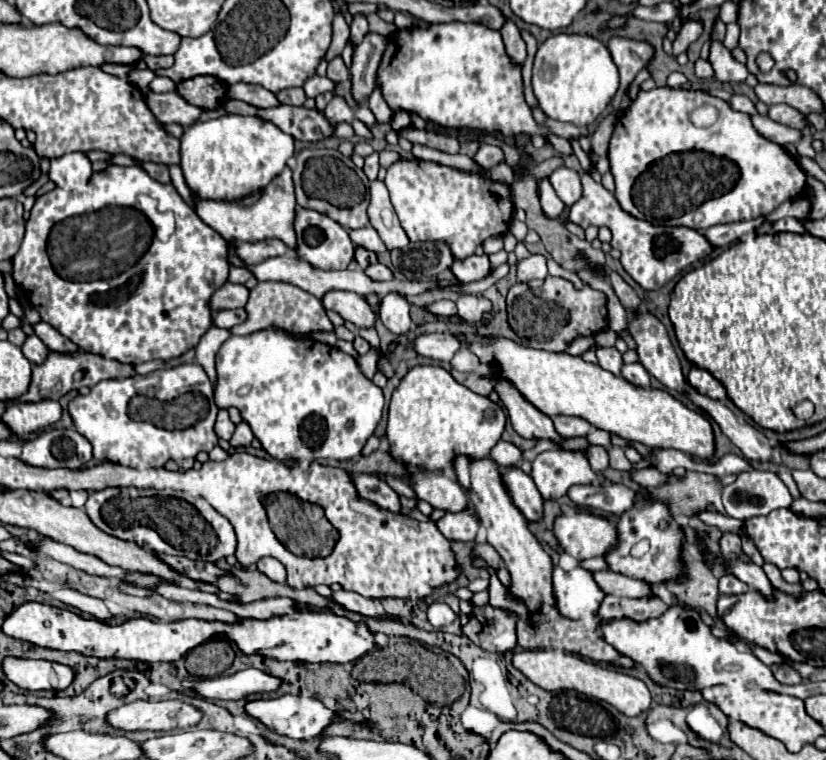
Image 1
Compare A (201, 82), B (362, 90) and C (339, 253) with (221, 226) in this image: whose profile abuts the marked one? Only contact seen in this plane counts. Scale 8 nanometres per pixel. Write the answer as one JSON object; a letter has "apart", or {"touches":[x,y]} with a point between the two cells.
{"A":"apart","B":"apart","C":{"touches":[293,227]}}

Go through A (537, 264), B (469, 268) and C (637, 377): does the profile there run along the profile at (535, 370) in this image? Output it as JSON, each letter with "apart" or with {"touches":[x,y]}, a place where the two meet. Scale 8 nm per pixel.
{"A":"apart","B":"apart","C":{"touches":[633,383]}}

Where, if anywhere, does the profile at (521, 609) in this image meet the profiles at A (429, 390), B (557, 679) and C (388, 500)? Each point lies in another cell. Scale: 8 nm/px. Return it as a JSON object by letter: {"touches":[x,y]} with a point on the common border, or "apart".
{"A":{"touches":[467,456]},"B":{"touches":[560,649]},"C":"apart"}

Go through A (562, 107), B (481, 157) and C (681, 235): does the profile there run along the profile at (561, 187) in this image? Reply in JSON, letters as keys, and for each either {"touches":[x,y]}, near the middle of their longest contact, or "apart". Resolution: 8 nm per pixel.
{"A":"apart","B":"apart","C":{"touches":[581,193]}}

